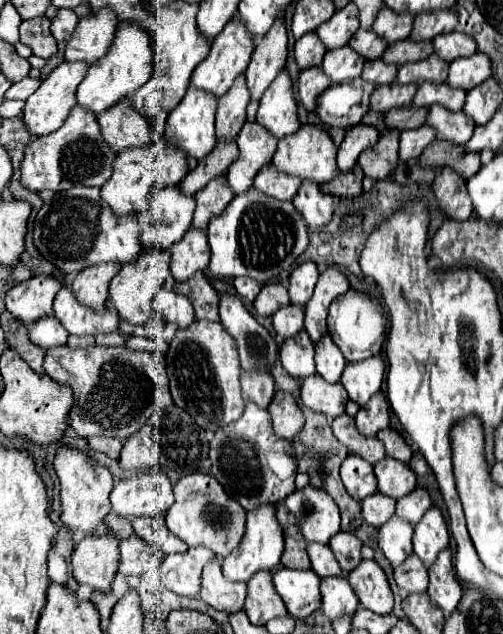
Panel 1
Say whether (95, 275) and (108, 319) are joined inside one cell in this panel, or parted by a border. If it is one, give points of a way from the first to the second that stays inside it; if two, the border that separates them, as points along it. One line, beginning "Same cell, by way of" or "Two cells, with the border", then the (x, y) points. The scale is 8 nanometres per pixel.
Two cells, with the border (68, 283), (78, 301), (85, 306), (90, 306), (93, 310), (103, 311), (108, 301)

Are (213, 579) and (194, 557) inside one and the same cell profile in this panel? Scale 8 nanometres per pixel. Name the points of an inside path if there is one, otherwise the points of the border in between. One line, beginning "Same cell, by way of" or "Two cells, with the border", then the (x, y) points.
Two cells, with the border (199, 600), (200, 579), (202, 578), (202, 571), (203, 568), (207, 565), (207, 562), (212, 558), (212, 555), (214, 555)

